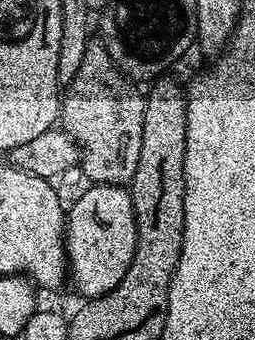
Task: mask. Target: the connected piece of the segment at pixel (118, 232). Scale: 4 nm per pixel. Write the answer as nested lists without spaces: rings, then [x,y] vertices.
[[[97,184],[87,185],[87,190],[75,200],[69,203],[68,213],[64,218],[64,237],[66,240],[66,260],[68,263],[68,278],[83,295],[83,299],[99,298],[112,288],[116,288],[124,280],[124,272],[134,259],[136,252],[136,212],[134,200],[130,197],[130,191],[126,186],[100,186]]]

